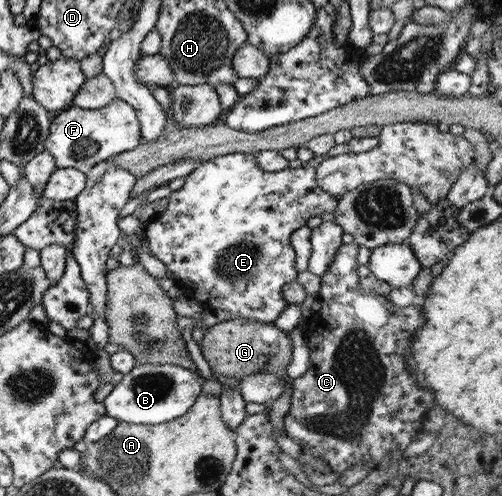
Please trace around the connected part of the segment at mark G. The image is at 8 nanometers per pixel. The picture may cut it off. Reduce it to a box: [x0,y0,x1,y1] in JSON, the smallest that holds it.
[198,318,290,379]

